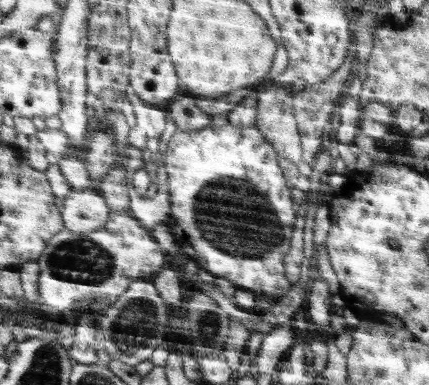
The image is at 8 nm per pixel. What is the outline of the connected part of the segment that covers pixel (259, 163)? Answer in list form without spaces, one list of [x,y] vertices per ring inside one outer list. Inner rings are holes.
[[[226,125],[226,127],[204,127],[196,131],[180,131],[176,130],[175,134],[170,137],[170,141],[167,144],[167,150],[163,155],[163,161],[166,165],[167,186],[170,196],[170,213],[166,224],[170,227],[170,231],[173,234],[175,241],[184,241],[186,245],[180,245],[186,255],[198,263],[200,269],[216,275],[216,277],[222,277],[238,287],[244,287],[246,291],[252,292],[254,295],[269,295],[270,297],[282,297],[290,291],[290,282],[285,276],[284,269],[284,256],[288,253],[291,246],[292,229],[294,229],[294,220],[296,215],[292,215],[292,199],[290,199],[290,190],[288,189],[288,183],[284,174],[278,167],[278,161],[276,161],[276,151],[272,149],[273,145],[266,139],[264,134],[257,128],[256,125],[246,128],[232,127],[232,125]]]

